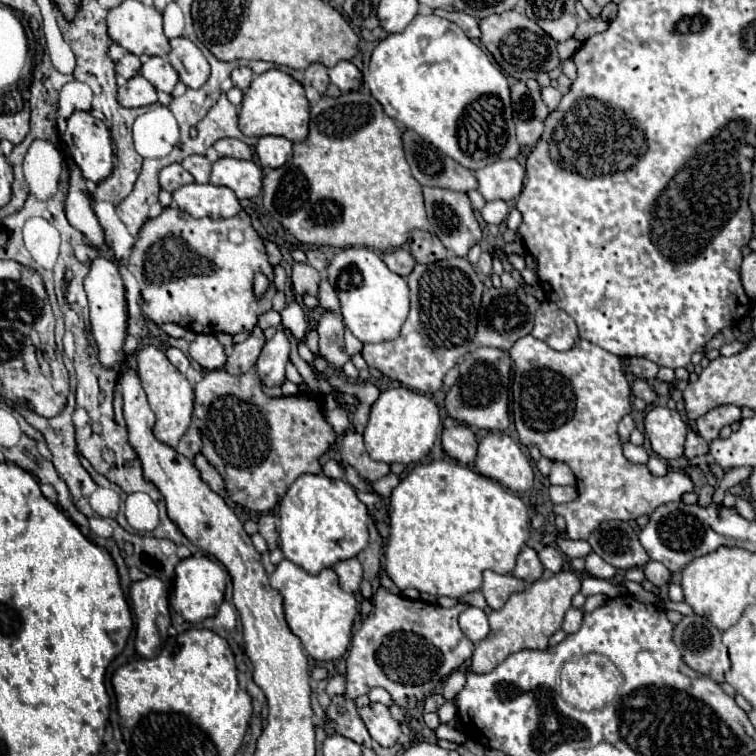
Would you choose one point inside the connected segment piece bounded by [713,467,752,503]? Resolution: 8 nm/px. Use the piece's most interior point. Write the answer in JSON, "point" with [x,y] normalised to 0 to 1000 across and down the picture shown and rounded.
{"point":[970,630]}

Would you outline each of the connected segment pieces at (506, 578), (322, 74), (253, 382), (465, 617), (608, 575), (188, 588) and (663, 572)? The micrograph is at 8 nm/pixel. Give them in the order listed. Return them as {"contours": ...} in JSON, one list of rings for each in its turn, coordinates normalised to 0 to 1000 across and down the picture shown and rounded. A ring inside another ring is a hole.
{"contours":[[[[655,755],[639,758],[639,787],[649,806],[663,806],[676,784],[692,782],[697,771],[692,766],[681,766],[679,761],[660,761]]],[[[414,83],[403,91],[403,107],[409,112],[414,112],[422,123],[433,120],[435,112],[435,99],[433,99],[433,89],[427,89],[425,83]]],[[[332,485],[321,496],[303,496],[298,488],[274,491],[269,501],[258,509],[258,562],[269,578],[266,599],[290,623],[298,636],[298,649],[306,663],[335,676],[358,676],[377,647],[401,626],[425,626],[422,607],[443,586],[446,575],[433,560],[427,546],[427,530],[409,520],[396,520],[388,525],[356,525],[348,520],[340,488]]],[[[618,803],[607,813],[607,829],[626,851],[634,851],[634,848],[639,848],[647,840],[644,813],[642,813],[642,808],[636,808],[631,803]]],[[[779,731],[774,737],[774,753],[784,761],[784,763],[792,763],[792,766],[811,766],[816,753],[811,747],[806,747],[803,742],[798,742],[790,731]]],[[[253,734],[234,745],[224,798],[228,806],[242,813],[242,819],[247,819],[250,824],[263,824],[274,816],[282,816],[290,800],[295,798],[295,787],[298,787],[298,755],[284,742]]],[[[858,742],[858,745],[853,747],[851,758],[853,758],[853,763],[856,763],[864,774],[869,774],[869,776],[882,774],[885,766],[888,766],[888,755],[885,755],[877,745],[872,745],[872,742]]]]}

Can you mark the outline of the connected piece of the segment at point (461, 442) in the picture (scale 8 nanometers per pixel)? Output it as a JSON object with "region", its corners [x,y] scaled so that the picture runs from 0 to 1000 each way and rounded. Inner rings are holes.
{"region":[[[597,565],[597,567],[586,567],[586,594],[594,604],[599,604],[602,610],[620,615],[628,610],[631,602],[631,578],[620,565]]]}

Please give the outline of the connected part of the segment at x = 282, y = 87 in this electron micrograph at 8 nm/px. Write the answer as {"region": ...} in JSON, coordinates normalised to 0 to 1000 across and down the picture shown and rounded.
{"region":[[[356,91],[348,99],[337,99],[332,115],[321,126],[316,144],[316,171],[329,181],[372,179],[388,189],[406,184],[409,134],[403,128],[401,112],[369,91]]]}

